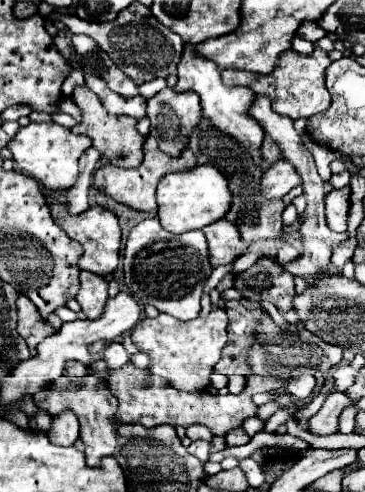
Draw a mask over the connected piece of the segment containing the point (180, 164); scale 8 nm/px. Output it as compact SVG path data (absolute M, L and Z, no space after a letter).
M152 136L146 138L146 144L144 144L144 160L138 168L118 168L118 166L102 166L96 170L94 174L94 188L98 192L104 192L106 196L110 196L114 202L120 202L128 208L134 208L134 210L140 210L140 212L150 212L156 208L156 202L154 202L154 192L156 192L156 186L160 182L162 176L170 174L170 172L180 172L180 170L190 170L196 166L196 156L190 154L190 148L186 148L182 152L180 158L170 158L162 152L158 152L158 144Z

